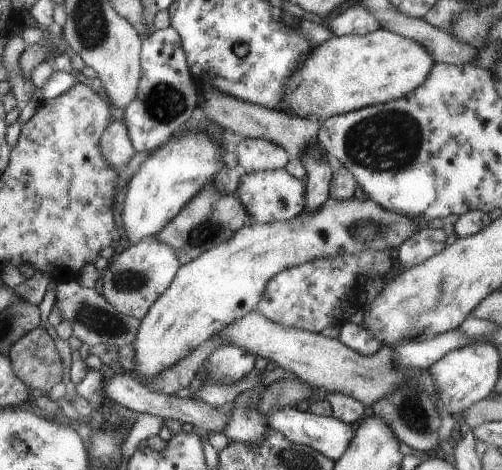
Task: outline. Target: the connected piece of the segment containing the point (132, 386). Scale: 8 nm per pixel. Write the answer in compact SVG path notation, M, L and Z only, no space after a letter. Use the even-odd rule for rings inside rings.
M114 372L114 374L104 380L102 386L102 396L114 401L116 404L137 413L147 413L160 419L175 419L180 423L191 424L195 429L201 429L209 434L211 432L222 432L228 425L233 407L232 402L222 406L212 406L200 400L187 397L177 398L173 395L159 394L153 392L139 384L134 378L131 378L127 372Z

